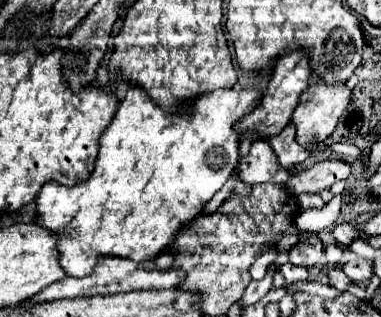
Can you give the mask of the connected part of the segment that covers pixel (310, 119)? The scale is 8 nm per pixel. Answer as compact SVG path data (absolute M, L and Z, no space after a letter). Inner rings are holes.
M314 79L314 81L306 87L306 91L300 95L298 107L294 109L292 119L290 119L290 123L292 123L294 129L296 129L296 141L298 141L304 149L308 149L308 151L314 151L312 145L324 143L324 141L332 135L332 131L334 131L334 127L336 127L342 111L348 107L350 95L352 95L352 91L350 91L344 83L342 83L342 85L336 83L336 87L328 87L326 83L320 83L320 79Z

